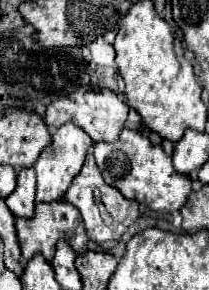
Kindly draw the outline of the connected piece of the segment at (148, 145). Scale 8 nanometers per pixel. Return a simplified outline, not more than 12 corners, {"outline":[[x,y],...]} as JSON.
{"outline":[[123,129],[93,155],[109,185],[151,211],[179,211],[191,177],[161,145]]}

